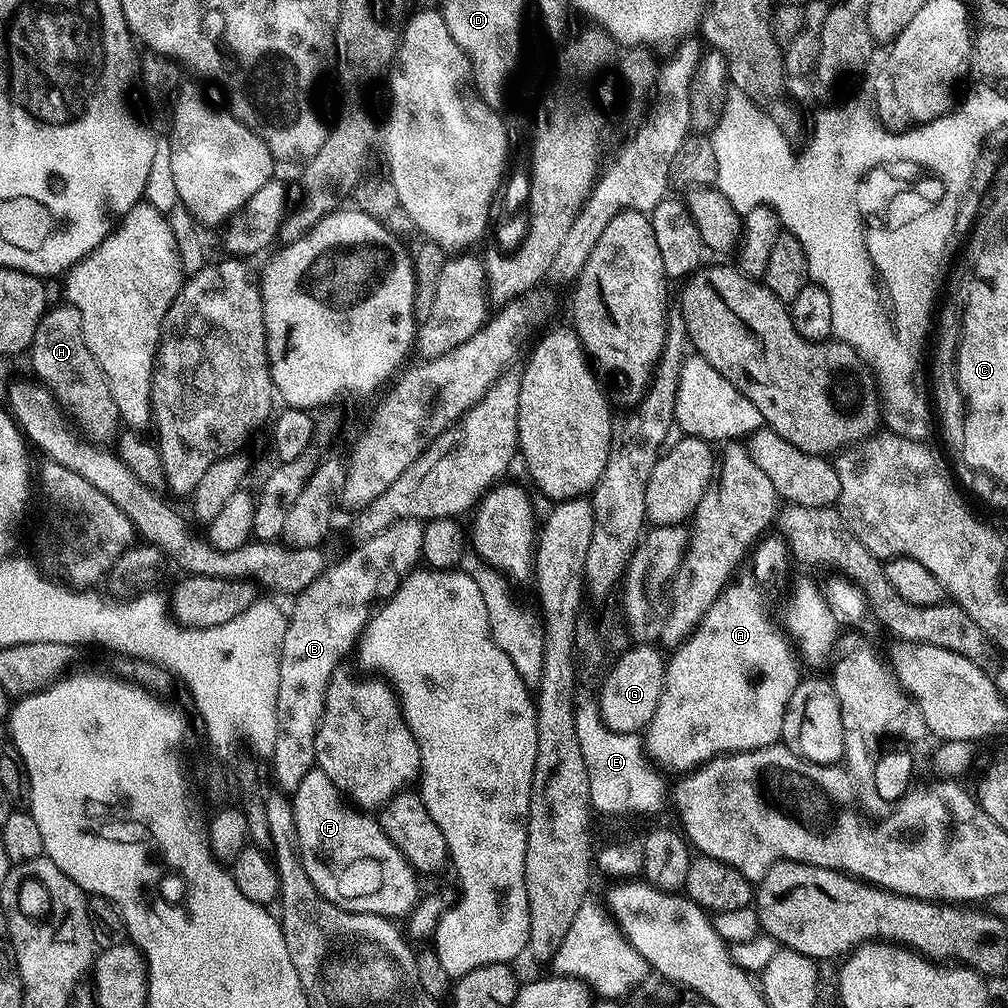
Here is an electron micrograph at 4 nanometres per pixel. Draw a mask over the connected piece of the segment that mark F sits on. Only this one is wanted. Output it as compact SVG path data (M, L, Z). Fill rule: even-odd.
M312 768L298 790L291 793L292 813L294 822L298 826L298 846L300 857L310 874L310 882L318 890L318 894L325 896L330 902L334 902L342 910L347 912L365 912L375 916L407 917L421 899L422 891L416 885L418 873L415 868L408 865L406 859L399 850L390 842L390 838L384 833L383 827L371 820L371 815L357 810L339 790L326 778L326 774L320 768Z

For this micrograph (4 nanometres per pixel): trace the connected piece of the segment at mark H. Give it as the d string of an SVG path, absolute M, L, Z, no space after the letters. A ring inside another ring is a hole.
M60 302L45 311L38 330L34 330L31 356L35 379L51 388L65 411L91 439L108 442L117 435L122 424L120 411L114 394L110 394L110 382L102 374L102 366L98 366L94 354L90 354L90 346L86 346L82 314L74 305Z

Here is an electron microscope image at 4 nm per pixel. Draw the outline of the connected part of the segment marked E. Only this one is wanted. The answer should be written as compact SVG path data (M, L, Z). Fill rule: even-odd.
M577 689L573 699L574 724L590 782L591 807L604 814L652 814L666 802L666 784L657 767L649 760L639 733L612 731L604 722L599 699Z

